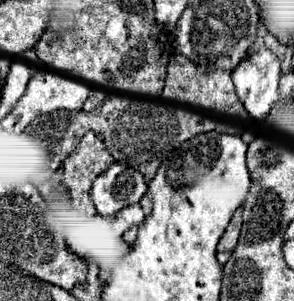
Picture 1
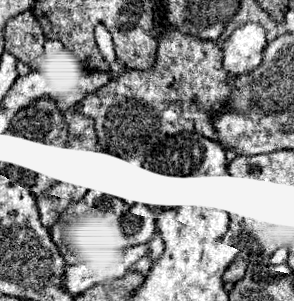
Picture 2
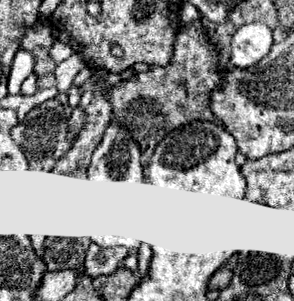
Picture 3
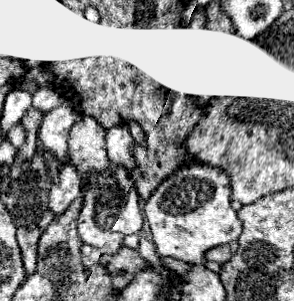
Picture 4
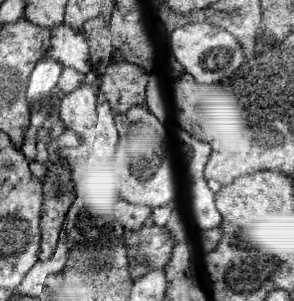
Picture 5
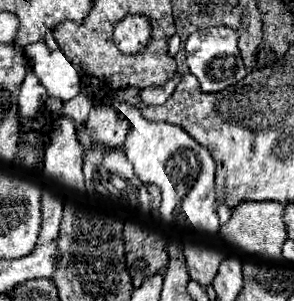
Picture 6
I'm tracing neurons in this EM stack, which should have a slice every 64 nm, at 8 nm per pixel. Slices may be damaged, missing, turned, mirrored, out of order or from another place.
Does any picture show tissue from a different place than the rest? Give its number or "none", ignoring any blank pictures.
none

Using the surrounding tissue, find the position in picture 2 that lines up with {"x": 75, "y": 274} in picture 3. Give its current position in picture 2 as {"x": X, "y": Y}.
{"x": 87, "y": 272}

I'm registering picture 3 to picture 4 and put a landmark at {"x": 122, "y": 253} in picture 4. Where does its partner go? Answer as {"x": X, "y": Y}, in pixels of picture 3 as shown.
{"x": 121, "y": 271}

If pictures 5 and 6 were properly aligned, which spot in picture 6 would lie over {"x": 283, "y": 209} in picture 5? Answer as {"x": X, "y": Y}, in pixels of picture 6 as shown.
{"x": 281, "y": 232}

